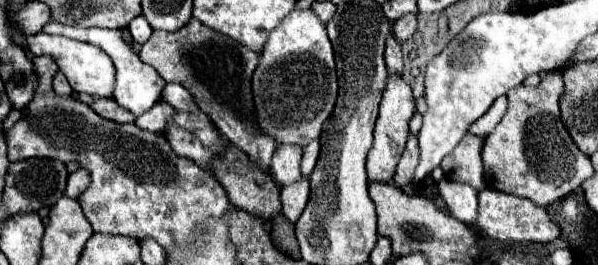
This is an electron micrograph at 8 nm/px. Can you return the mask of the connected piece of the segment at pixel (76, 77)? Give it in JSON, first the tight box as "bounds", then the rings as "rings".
{"bounds":[29,33,115,99],"rings":[[[37,33],[37,35],[29,37],[29,51],[33,55],[51,55],[57,61],[59,71],[67,77],[73,91],[87,93],[87,95],[93,95],[93,97],[107,97],[107,99],[113,97],[115,67],[113,67],[113,61],[109,59],[109,55],[105,51],[101,51],[99,47],[83,43],[83,41],[69,39],[69,37],[61,37],[61,35]]]}

